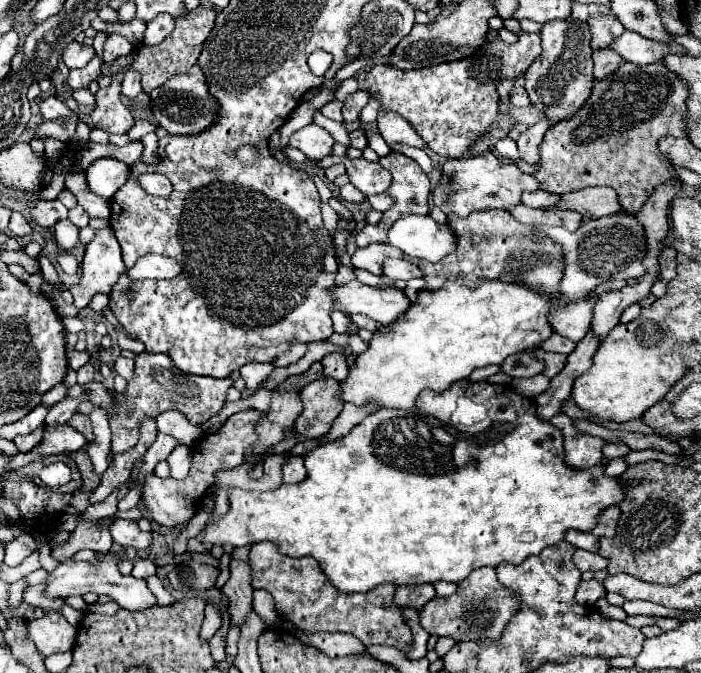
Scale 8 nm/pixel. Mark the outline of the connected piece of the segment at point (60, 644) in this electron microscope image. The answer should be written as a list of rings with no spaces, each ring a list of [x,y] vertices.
[[[48,611],[44,617],[28,623],[28,635],[36,643],[38,651],[48,657],[54,653],[70,651],[74,645],[76,629],[58,611]]]

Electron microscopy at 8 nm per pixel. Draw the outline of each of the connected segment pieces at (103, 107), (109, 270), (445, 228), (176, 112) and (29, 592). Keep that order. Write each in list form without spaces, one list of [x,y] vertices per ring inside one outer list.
[[[124,71],[112,77],[112,85],[106,89],[98,89],[96,93],[96,109],[92,111],[92,121],[98,129],[104,129],[110,135],[122,135],[128,133],[135,120],[132,113],[122,107],[120,103],[120,83],[122,83]]]
[[[110,227],[96,231],[96,237],[88,243],[86,255],[82,261],[82,277],[80,285],[70,287],[74,295],[74,305],[84,309],[96,293],[110,295],[112,285],[118,281],[124,271],[120,245]]]
[[[408,215],[404,219],[398,219],[392,229],[388,231],[388,243],[402,249],[408,257],[414,259],[426,259],[432,263],[438,263],[440,259],[444,259],[446,255],[450,255],[456,249],[458,237],[456,233],[450,229],[450,225],[442,225],[436,223],[430,215]]]
[[[194,65],[186,75],[168,79],[160,89],[154,89],[150,93],[150,99],[152,99],[154,117],[170,135],[200,133],[202,129],[208,129],[214,123],[214,113],[218,113],[218,101],[210,97],[206,75],[198,65]]]
[[[45,582],[36,586],[27,586],[23,592],[23,602],[44,610],[59,610],[65,603],[64,598],[50,598],[44,594]]]

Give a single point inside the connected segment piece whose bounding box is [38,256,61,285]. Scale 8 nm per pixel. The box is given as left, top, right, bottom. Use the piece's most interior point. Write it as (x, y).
(50, 274)

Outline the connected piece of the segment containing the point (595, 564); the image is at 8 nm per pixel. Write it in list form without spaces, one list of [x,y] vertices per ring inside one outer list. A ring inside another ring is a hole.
[[[578,549],[578,551],[574,553],[574,563],[576,563],[576,567],[578,567],[580,571],[592,571],[592,573],[602,571],[602,569],[608,567],[608,559],[606,559],[606,557],[598,555],[598,553],[582,551],[582,549]]]

